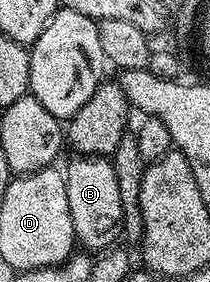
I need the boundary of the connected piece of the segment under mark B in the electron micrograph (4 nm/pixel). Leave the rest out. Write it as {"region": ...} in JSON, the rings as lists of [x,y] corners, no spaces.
{"region":[[[82,156],[74,159],[78,160],[64,168],[71,230],[74,232],[75,241],[81,247],[83,244],[87,253],[101,254],[119,243],[118,231],[122,228],[124,205],[120,198],[114,166],[109,159],[102,156]]]}

